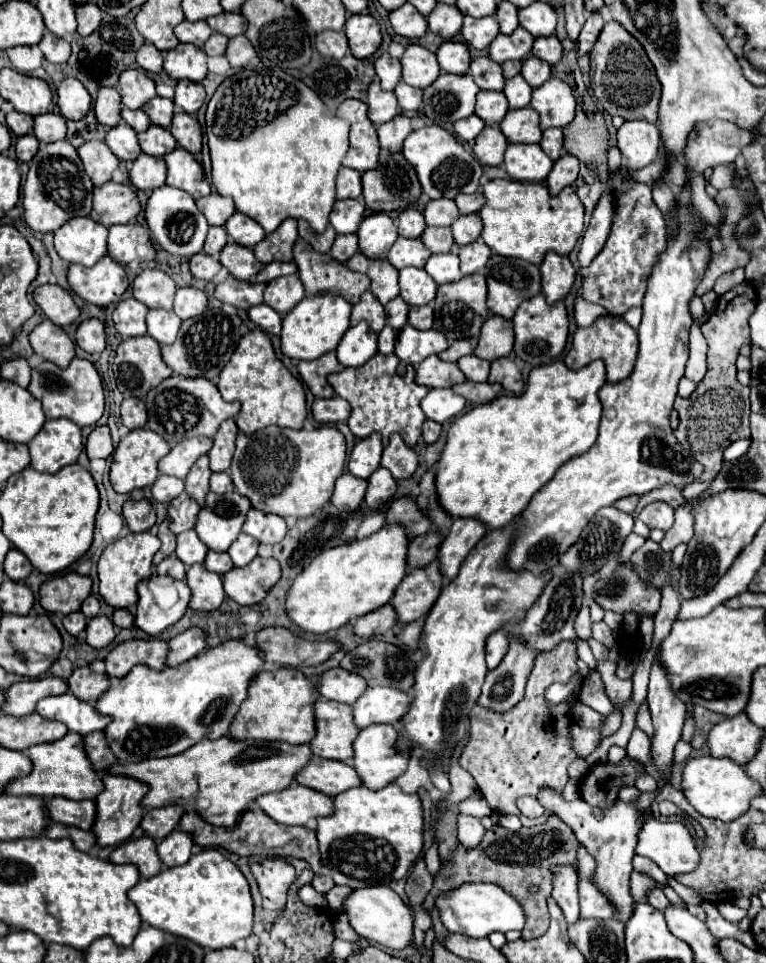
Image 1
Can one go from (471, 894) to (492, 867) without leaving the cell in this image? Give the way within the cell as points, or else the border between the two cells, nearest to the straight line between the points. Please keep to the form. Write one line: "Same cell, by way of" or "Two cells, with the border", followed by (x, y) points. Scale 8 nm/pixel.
Two cells, with the border (437, 898), (459, 889), (462, 885), (488, 883), (500, 885), (500, 887), (511, 893), (524, 906), (526, 926), (521, 932)

